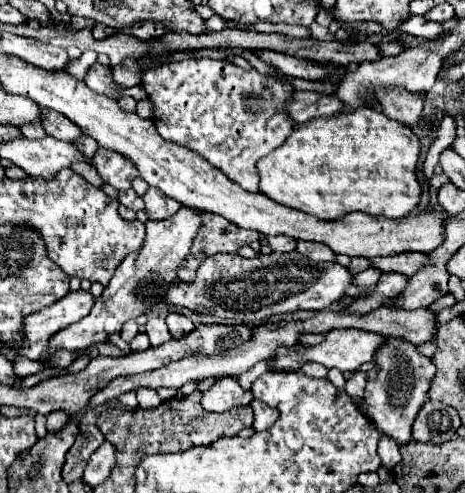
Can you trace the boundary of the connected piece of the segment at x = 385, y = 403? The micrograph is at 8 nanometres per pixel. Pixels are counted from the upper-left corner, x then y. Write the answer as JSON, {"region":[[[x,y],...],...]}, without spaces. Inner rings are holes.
{"region":[[[390,337],[386,341],[386,347],[378,351],[374,363],[376,369],[368,371],[368,385],[362,399],[366,405],[366,413],[380,433],[394,439],[398,445],[406,445],[412,441],[412,423],[422,405],[428,401],[426,395],[436,367],[428,357],[416,351],[416,345],[400,337]]]}

